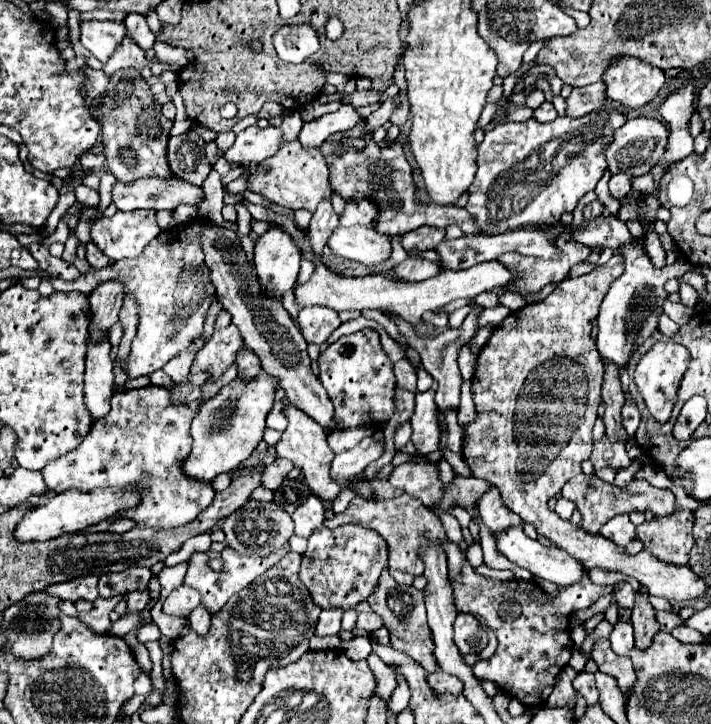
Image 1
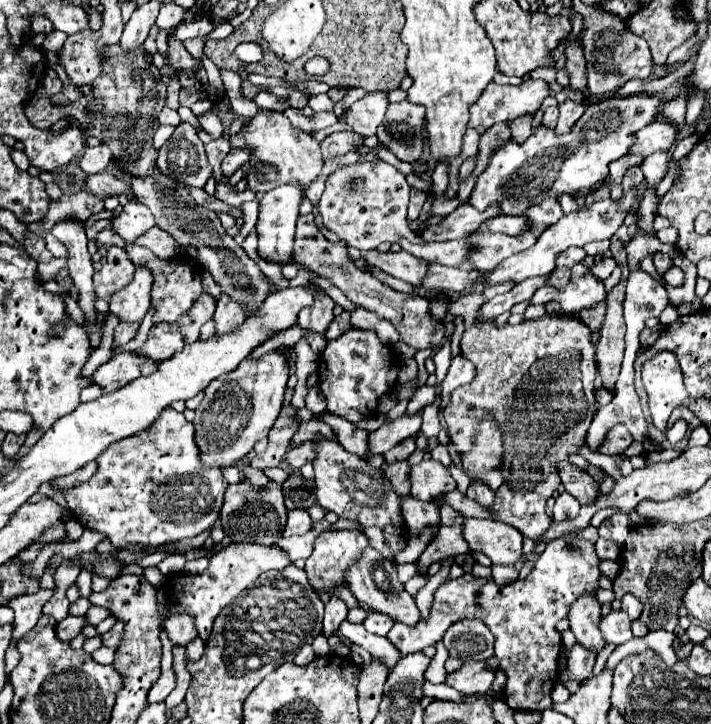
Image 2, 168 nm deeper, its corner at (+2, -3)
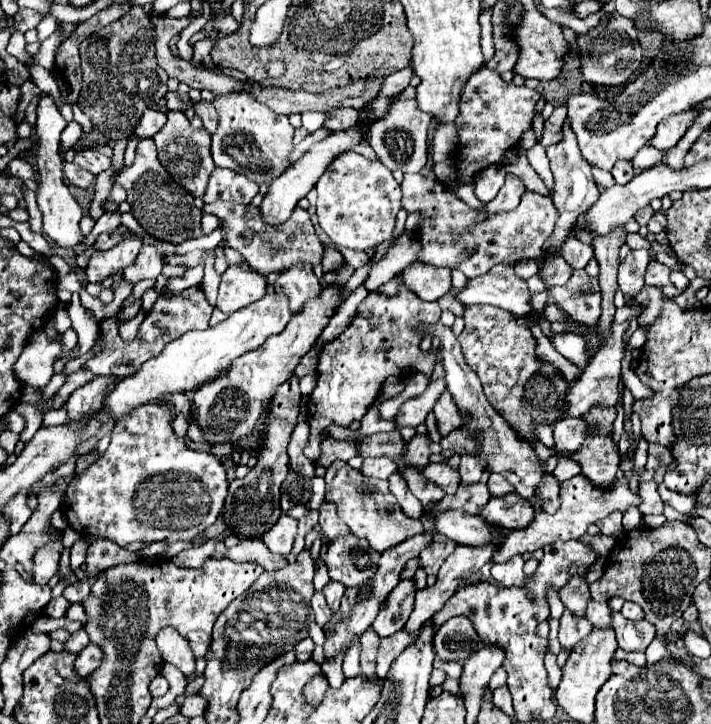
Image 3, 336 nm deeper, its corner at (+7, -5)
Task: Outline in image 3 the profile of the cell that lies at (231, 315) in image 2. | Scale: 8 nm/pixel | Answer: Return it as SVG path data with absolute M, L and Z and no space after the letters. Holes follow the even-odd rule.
M230 265L220 281L216 309L230 315L236 309L254 303L266 295L266 277L250 269L248 265Z

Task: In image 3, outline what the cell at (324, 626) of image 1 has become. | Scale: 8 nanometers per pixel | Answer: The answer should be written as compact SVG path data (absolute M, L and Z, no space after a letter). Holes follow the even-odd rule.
M330 581L330 583L322 589L322 593L324 593L324 597L326 597L326 603L328 603L328 607L330 607L332 611L338 611L340 599L342 599L344 591L346 591L344 585L340 585L338 581Z

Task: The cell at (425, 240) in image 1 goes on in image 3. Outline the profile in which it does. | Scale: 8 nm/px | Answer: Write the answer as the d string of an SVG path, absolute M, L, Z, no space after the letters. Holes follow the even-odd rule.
M508 173L506 183L502 185L496 199L492 199L490 203L484 203L480 207L480 211L484 211L486 215L494 215L494 213L500 213L500 211L512 211L520 203L522 193L524 193L524 183L518 177Z

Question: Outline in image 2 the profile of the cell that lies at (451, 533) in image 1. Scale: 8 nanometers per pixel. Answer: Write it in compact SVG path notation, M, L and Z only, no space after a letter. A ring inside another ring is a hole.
M433 459L421 461L411 471L411 495L421 501L435 501L447 491L457 489L455 479L451 477L449 469Z

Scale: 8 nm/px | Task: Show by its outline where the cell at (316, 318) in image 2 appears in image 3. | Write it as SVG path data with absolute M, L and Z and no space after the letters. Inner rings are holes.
M298 265L280 273L276 281L276 293L284 293L290 299L290 311L296 315L302 311L306 301L322 293L322 285L308 265Z

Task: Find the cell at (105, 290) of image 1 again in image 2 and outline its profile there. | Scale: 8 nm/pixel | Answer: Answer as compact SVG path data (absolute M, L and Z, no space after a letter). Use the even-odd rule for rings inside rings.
M115 245L107 247L105 263L103 263L101 271L97 271L93 275L93 287L97 291L97 297L109 301L113 291L119 291L133 279L133 271L135 271L135 267L133 267L133 263L129 263L125 249L115 247Z

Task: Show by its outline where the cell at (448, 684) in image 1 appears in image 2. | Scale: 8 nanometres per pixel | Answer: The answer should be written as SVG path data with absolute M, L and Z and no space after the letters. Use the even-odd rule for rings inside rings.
M465 661L463 667L447 675L447 685L463 695L487 693L495 679L495 669L487 667L485 661Z

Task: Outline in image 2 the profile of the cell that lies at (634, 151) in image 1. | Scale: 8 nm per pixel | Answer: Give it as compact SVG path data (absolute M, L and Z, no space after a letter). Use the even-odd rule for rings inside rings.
M655 121L641 131L635 133L635 145L631 147L631 153L641 153L643 157L653 155L657 151L669 151L673 143L677 141L677 127L669 121Z

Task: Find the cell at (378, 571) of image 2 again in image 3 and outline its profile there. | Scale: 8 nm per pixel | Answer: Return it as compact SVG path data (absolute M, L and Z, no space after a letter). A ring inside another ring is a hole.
M348 535L328 545L326 567L328 567L330 579L346 587L358 587L374 577L378 559L380 559L380 553L374 551L368 545L368 541L360 541L358 537Z

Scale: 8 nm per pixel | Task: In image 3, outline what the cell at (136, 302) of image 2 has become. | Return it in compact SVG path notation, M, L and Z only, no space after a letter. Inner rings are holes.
M142 247L134 265L124 269L124 279L128 283L138 283L142 279L156 279L164 267L162 263L162 251L156 251L154 247Z

